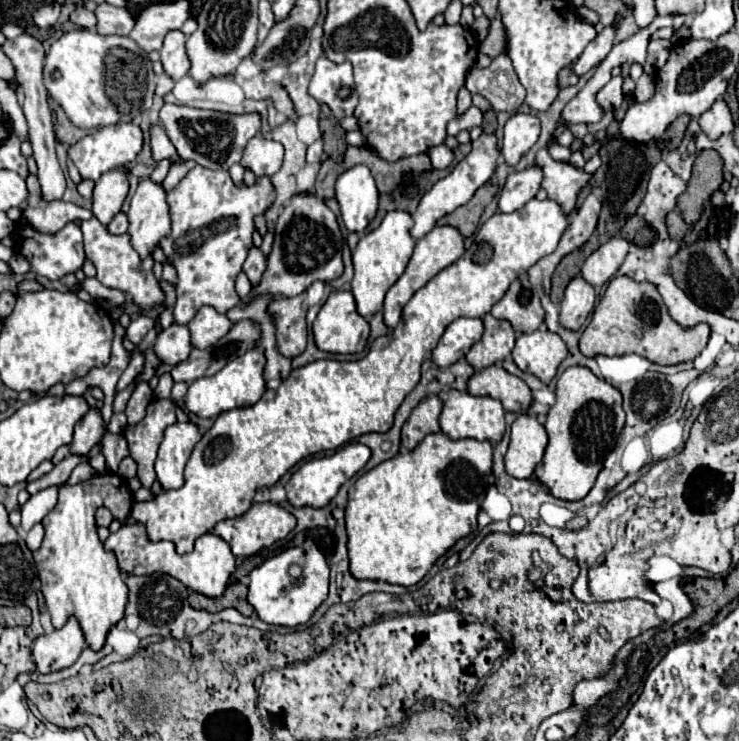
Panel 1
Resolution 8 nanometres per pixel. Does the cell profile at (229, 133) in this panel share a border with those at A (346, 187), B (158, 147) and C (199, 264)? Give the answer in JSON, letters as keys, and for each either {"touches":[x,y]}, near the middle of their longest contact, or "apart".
{"A":"apart","B":{"touches":[170,141]},"C":{"touches":[210,167]}}

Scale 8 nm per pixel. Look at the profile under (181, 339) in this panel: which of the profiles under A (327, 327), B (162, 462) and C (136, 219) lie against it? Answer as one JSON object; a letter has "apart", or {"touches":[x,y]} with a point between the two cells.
{"A":"apart","B":"apart","C":"apart"}

